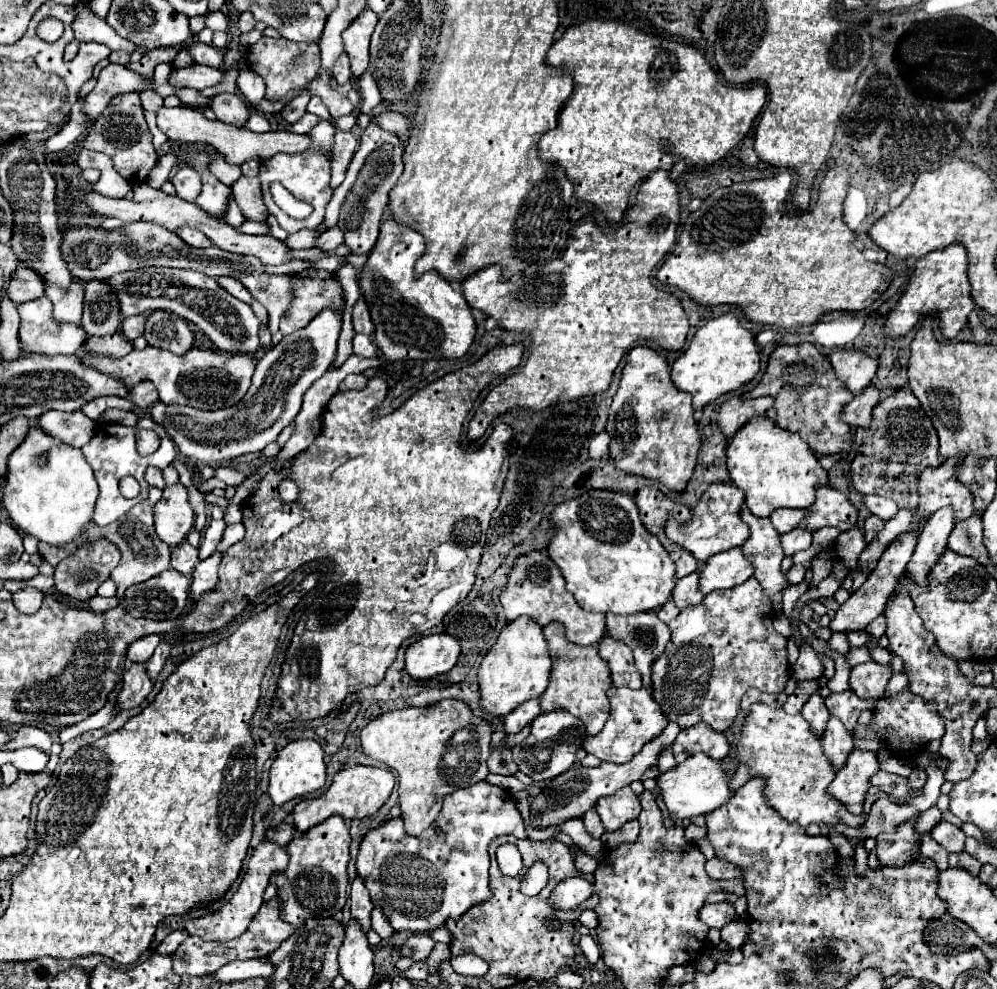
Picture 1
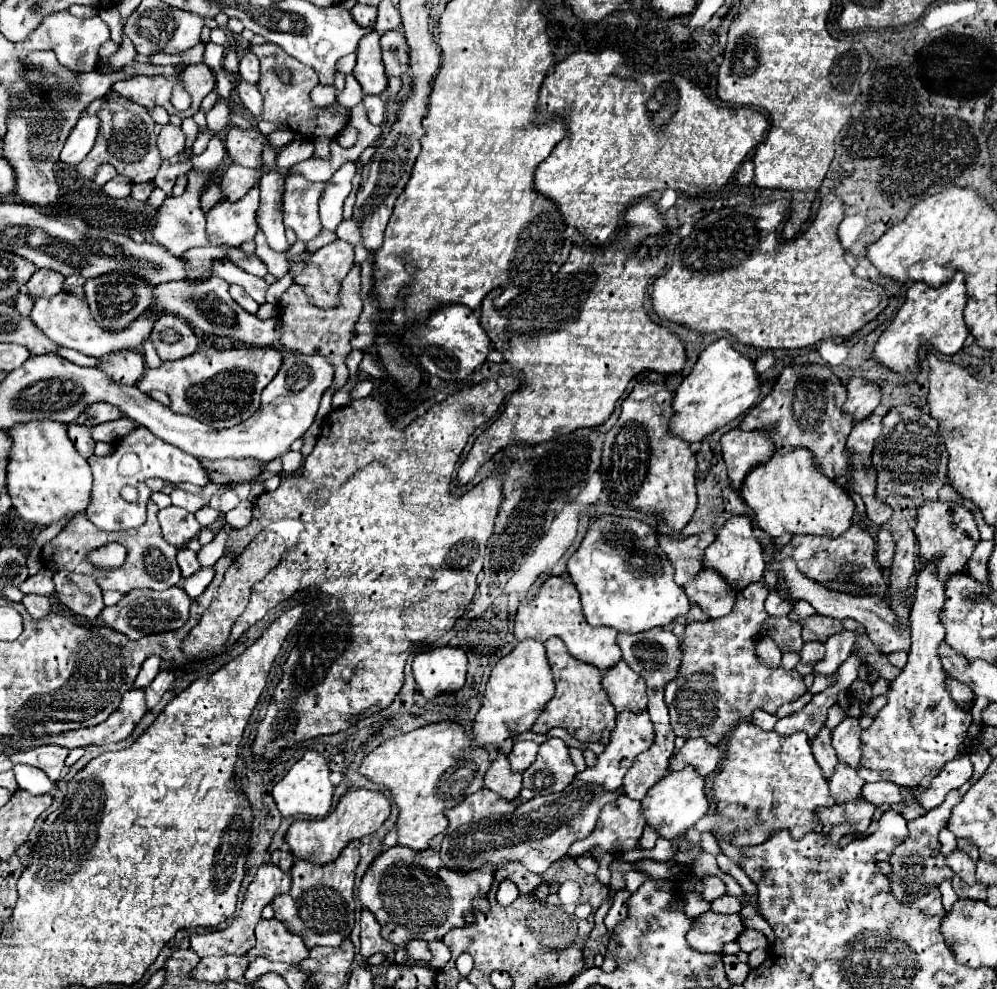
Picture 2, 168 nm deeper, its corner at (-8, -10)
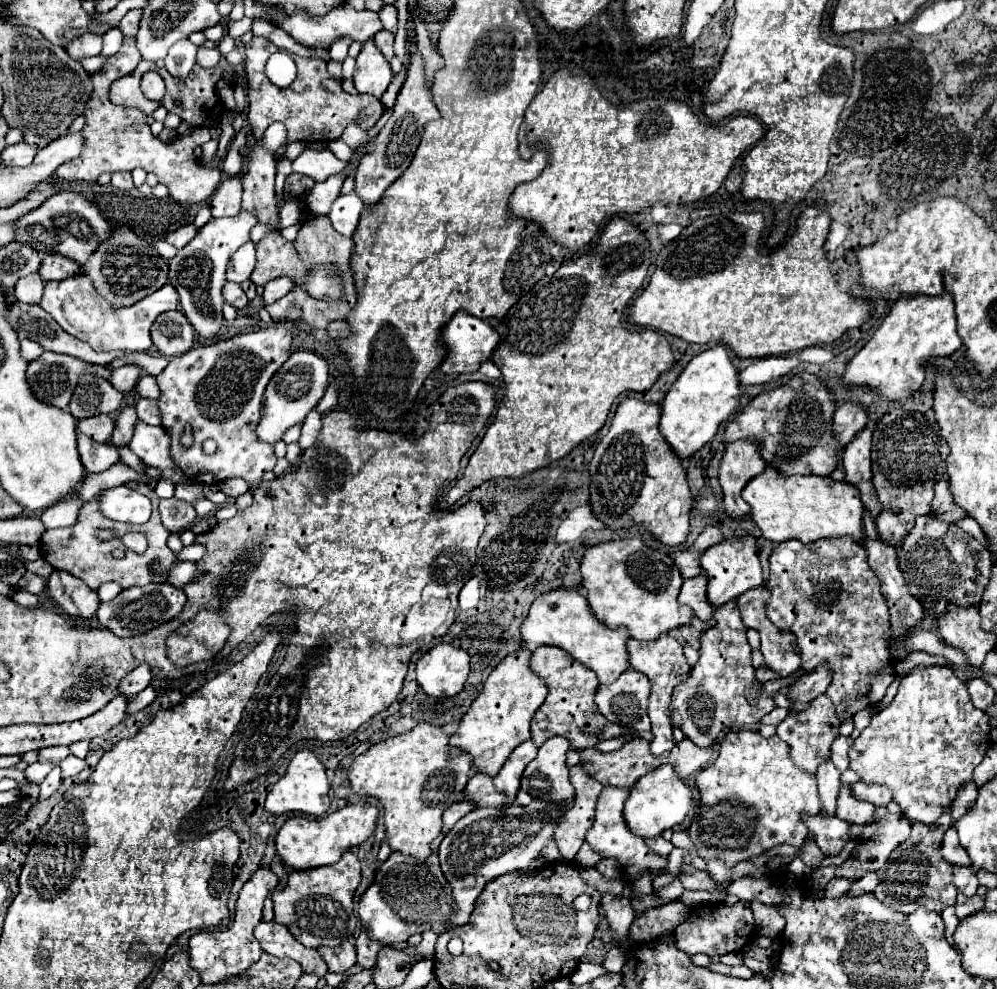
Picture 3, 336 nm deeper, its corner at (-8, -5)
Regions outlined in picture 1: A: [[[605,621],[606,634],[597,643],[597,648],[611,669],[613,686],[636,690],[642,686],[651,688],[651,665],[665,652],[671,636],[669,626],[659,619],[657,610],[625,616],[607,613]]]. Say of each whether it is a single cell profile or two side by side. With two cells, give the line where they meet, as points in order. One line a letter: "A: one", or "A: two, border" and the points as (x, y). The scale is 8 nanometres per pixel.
A: two, border (606, 634), (608, 633), (621, 640), (630, 648), (634, 664), (643, 685)

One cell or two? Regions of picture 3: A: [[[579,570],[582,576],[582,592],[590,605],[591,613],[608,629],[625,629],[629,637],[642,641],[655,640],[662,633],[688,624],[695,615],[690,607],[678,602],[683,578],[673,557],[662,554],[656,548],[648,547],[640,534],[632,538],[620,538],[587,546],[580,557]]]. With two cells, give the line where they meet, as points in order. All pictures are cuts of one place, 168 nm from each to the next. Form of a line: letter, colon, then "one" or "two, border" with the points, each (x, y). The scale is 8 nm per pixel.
A: one

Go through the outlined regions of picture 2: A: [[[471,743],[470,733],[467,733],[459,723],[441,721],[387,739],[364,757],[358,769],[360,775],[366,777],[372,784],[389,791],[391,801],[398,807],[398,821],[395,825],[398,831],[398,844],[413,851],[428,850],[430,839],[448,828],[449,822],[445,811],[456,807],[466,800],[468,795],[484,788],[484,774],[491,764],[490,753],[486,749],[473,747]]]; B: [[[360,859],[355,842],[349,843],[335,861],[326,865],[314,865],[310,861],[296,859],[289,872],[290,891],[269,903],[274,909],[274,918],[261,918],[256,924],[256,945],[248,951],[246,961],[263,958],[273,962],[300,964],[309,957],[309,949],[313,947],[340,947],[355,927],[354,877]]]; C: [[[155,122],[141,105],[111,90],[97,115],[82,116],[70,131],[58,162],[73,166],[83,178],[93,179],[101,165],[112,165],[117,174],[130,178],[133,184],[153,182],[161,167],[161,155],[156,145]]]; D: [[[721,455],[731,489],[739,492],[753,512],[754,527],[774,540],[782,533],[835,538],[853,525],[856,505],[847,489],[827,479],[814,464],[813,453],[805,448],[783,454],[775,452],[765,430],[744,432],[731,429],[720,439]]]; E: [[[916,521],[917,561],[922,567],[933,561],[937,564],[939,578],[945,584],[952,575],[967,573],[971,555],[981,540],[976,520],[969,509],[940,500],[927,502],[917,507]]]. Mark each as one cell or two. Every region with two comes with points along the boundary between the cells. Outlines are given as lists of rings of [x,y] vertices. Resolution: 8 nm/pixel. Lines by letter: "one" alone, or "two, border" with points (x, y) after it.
A: one
B: two, border (274, 918), (277, 918), (291, 932), (296, 934), (308, 949)
C: two, border (97, 114), (99, 126), (94, 144), (85, 157), (74, 167)
D: two, border (775, 452), (765, 462), (756, 466), (743, 479), (739, 491)
E: one

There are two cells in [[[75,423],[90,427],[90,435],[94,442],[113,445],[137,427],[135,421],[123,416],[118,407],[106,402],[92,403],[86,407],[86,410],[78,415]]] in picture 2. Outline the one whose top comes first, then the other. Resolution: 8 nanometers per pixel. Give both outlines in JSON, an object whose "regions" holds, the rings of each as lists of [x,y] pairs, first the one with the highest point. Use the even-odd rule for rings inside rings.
{"regions":[[[[97,402],[86,407],[86,410],[78,415],[75,423],[92,428],[94,425],[99,425],[99,423],[115,421],[122,417],[123,414],[118,410],[118,407],[106,402]]],[[[126,416],[115,421],[106,421],[106,423],[99,423],[91,428],[90,435],[94,442],[105,442],[116,445],[128,433],[131,433],[137,427],[135,421],[131,421]]]]}

